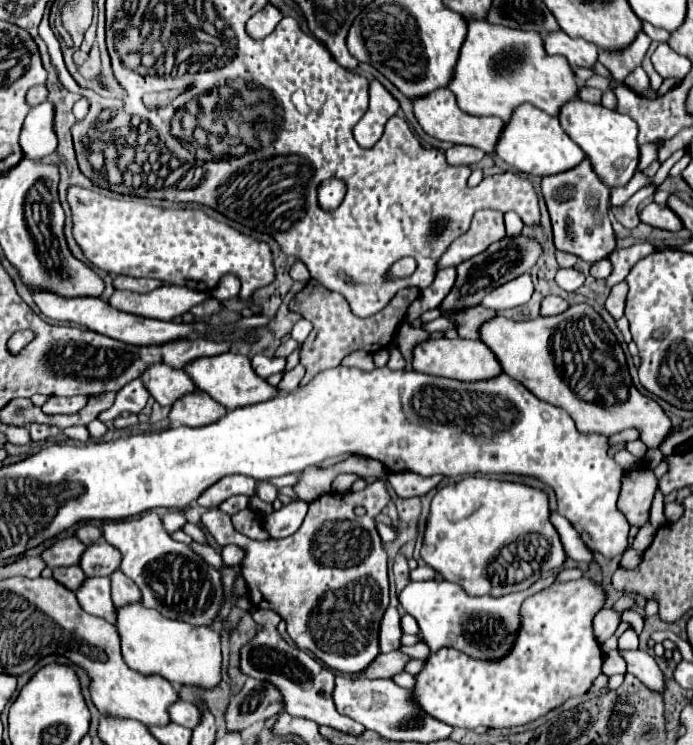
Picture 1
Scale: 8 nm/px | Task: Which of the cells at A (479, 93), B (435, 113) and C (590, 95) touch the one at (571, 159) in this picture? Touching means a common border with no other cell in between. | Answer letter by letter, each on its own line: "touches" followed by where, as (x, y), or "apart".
A: touches (534, 106)
B: touches (498, 137)
C: apart

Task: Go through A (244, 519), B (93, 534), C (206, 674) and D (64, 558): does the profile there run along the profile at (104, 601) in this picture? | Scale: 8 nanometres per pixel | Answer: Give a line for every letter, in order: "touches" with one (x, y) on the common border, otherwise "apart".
A: apart
B: apart
C: touches (117, 616)
D: apart

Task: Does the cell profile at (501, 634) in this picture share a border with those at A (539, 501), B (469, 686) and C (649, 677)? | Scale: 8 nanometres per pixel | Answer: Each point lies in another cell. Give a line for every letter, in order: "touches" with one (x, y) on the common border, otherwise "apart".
A: touches (531, 584)
B: touches (512, 641)
C: apart

